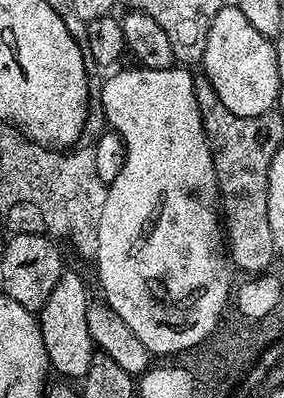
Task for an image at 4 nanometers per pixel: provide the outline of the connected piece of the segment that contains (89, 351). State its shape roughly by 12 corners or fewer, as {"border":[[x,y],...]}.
{"border":[[65,271],[37,314],[48,366],[81,379],[97,351],[86,283]]}

